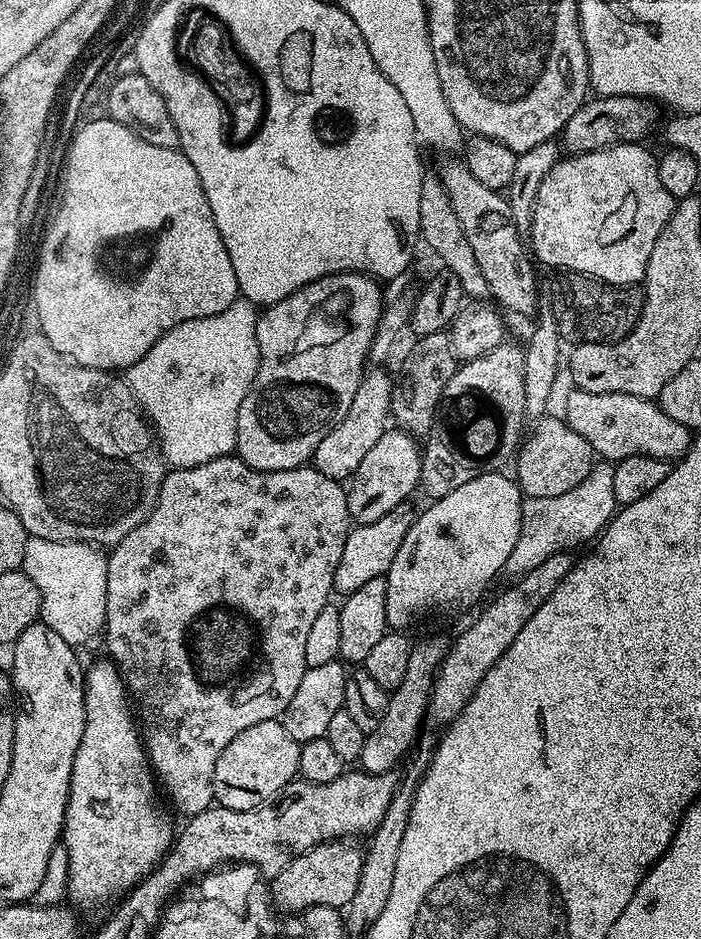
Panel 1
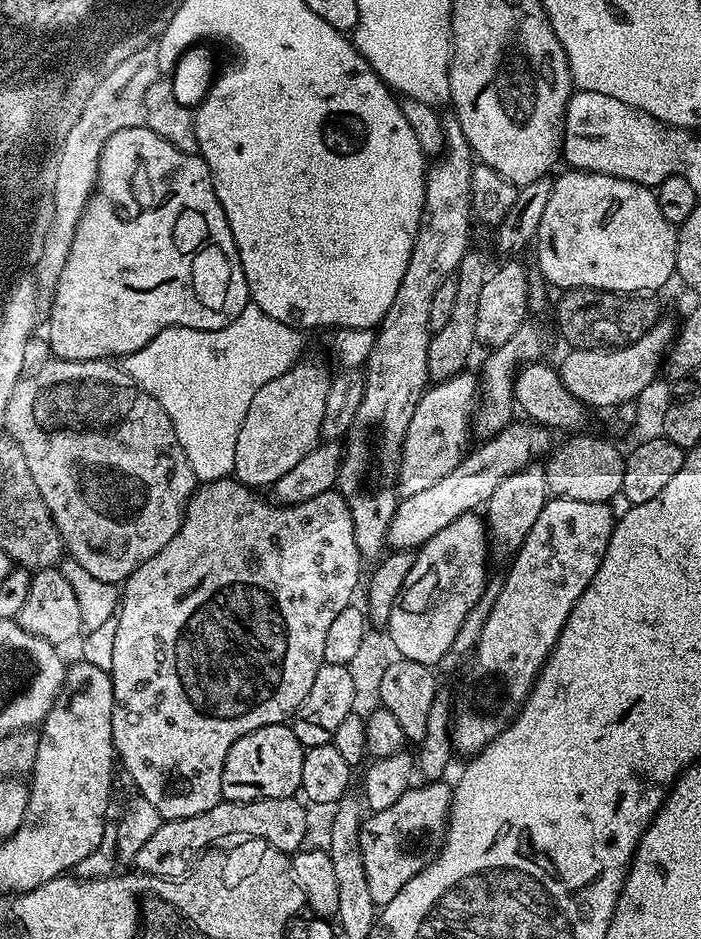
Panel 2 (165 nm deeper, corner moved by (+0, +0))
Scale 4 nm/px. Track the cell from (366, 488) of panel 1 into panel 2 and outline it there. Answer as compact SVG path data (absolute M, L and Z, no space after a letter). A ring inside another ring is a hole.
M465 370L449 380L433 383L418 402L414 418L410 418L410 430L406 430L406 442L402 446L400 469L396 475L396 490L401 497L419 494L434 486L434 482L446 478L446 474L454 471L464 459L469 447L470 421L478 403L478 380L470 372Z

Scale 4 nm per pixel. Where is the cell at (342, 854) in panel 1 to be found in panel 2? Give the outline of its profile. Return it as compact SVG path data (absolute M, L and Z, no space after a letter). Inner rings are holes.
M424 782L413 786L386 810L373 812L360 825L360 849L370 882L370 898L383 906L414 878L427 864L436 859L444 833L448 830L448 812L452 808L452 788L444 782Z

